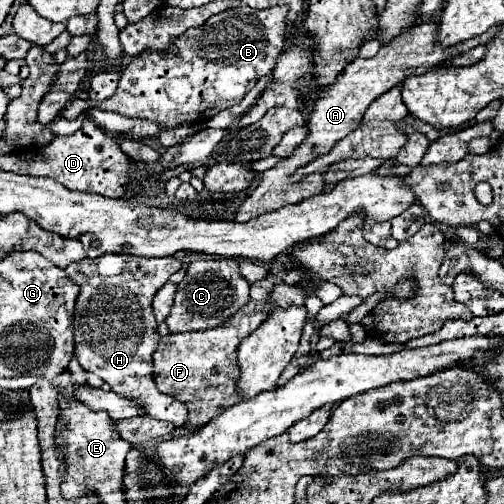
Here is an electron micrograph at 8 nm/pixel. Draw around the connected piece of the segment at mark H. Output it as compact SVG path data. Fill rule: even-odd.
M106 253L96 259L82 259L74 261L74 265L66 267L66 275L70 281L74 281L80 287L80 295L76 299L74 309L74 341L76 341L76 357L80 365L102 377L114 393L128 397L132 401L138 401L138 407L144 415L160 419L160 421L172 421L176 427L182 427L186 423L186 405L182 405L178 399L164 395L158 391L154 379L152 379L152 353L160 341L160 335L156 331L156 319L152 315L152 297L154 293L170 279L172 273L182 269L182 261L176 257L126 257L124 253Z

